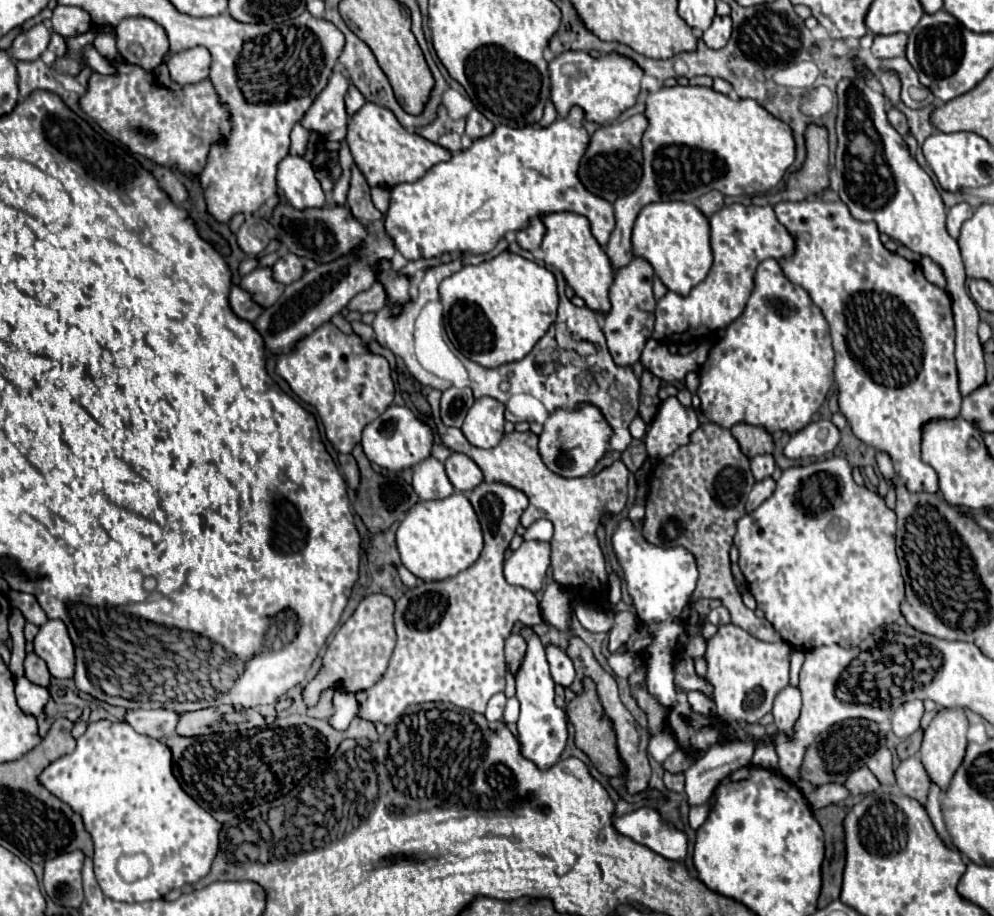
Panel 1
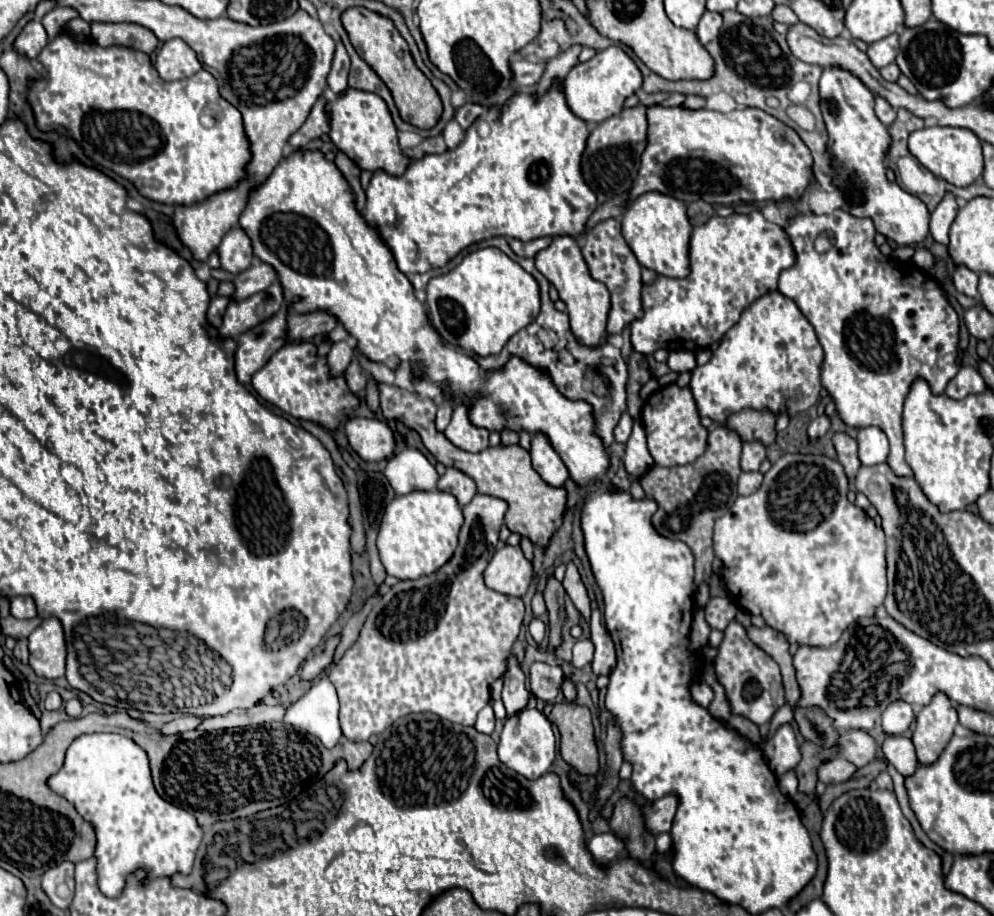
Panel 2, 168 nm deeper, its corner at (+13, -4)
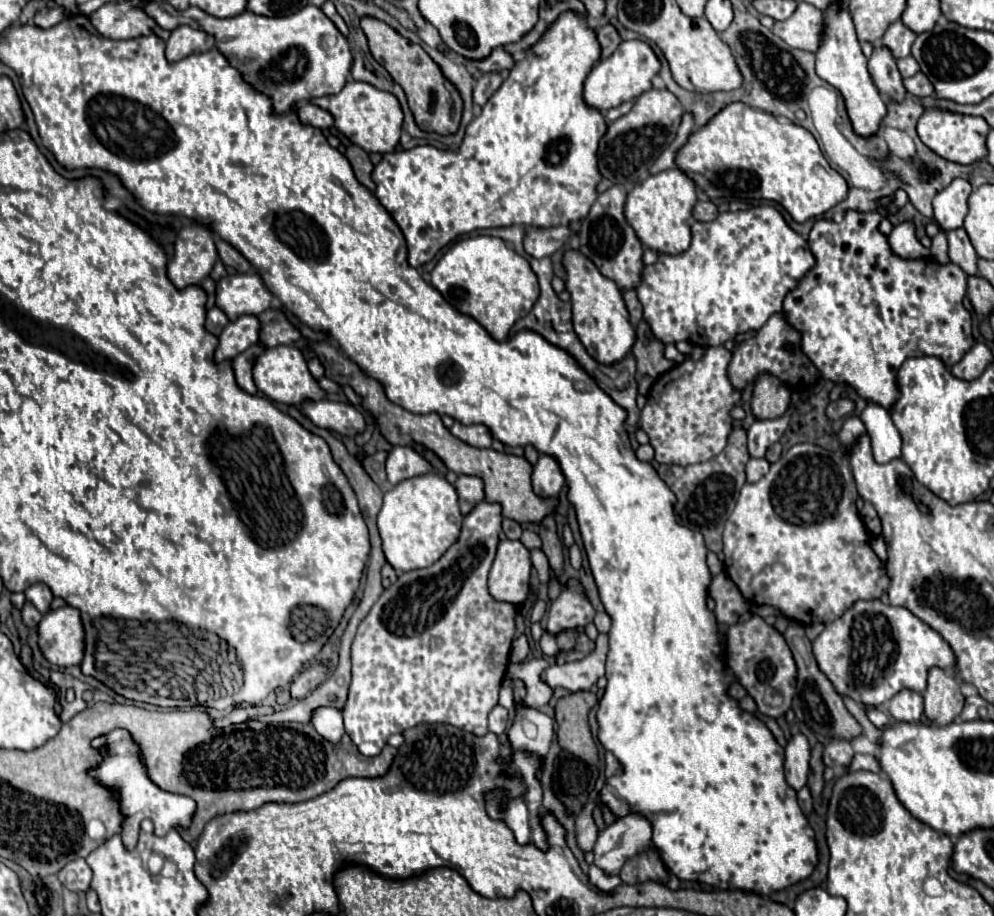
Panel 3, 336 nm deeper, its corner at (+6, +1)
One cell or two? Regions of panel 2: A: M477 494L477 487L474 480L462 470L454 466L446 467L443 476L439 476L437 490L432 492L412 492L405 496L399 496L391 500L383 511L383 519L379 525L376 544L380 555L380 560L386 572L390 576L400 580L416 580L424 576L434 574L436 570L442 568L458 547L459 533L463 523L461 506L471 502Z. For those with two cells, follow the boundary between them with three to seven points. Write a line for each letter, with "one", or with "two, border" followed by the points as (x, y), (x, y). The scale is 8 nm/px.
A: two, border (437, 490), (440, 489), (450, 493), (460, 507)

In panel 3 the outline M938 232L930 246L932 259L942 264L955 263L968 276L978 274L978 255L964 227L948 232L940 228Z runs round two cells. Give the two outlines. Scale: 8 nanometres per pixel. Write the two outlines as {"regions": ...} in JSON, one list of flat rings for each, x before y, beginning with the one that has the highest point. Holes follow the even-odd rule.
{"regions":[[[964,227,948,231,947,241,950,262,961,267,962,271,965,271,965,274,968,276,978,274,978,255]],[[940,228,938,232,939,233,932,238,930,252,932,259,935,259,935,261,938,261,939,263,946,264,950,262,948,255,947,232,943,228]]]}

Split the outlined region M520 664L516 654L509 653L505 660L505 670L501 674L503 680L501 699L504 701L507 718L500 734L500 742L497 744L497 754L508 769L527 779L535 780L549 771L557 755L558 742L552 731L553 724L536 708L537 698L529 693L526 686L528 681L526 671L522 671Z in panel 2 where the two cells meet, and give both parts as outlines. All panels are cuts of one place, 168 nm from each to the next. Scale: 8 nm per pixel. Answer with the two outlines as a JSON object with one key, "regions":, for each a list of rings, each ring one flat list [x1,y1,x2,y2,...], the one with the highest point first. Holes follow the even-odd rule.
{"regions":[[[509,653,505,660,505,670,501,674,503,689,501,699,504,701,507,717,513,716,526,706,529,697,529,689,526,671,520,668,520,662,516,654]],[[529,693,526,706,505,719,500,742,497,744,499,760,511,771,530,780,538,779,549,771,558,751,558,742,552,731,553,724,536,708,536,703,536,696]]]}

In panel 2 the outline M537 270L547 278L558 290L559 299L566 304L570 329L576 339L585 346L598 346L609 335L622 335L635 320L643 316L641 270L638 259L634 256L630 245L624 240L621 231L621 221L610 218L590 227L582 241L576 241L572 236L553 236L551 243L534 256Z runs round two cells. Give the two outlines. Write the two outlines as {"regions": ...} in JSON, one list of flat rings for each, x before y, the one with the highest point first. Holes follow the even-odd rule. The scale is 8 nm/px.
{"regions":[[[610,218,590,227,581,243,582,255,594,280,602,282,610,293,611,303,608,312,606,330,608,335,622,335,635,320,643,316,641,270,638,259,634,256,630,245,624,240,621,231,621,221]],[[553,236,551,243,534,256,537,270,558,290,559,299,566,304,570,329,585,346,598,346,609,335,606,330,611,296,606,286,592,278,582,255,581,243,572,236]]]}

